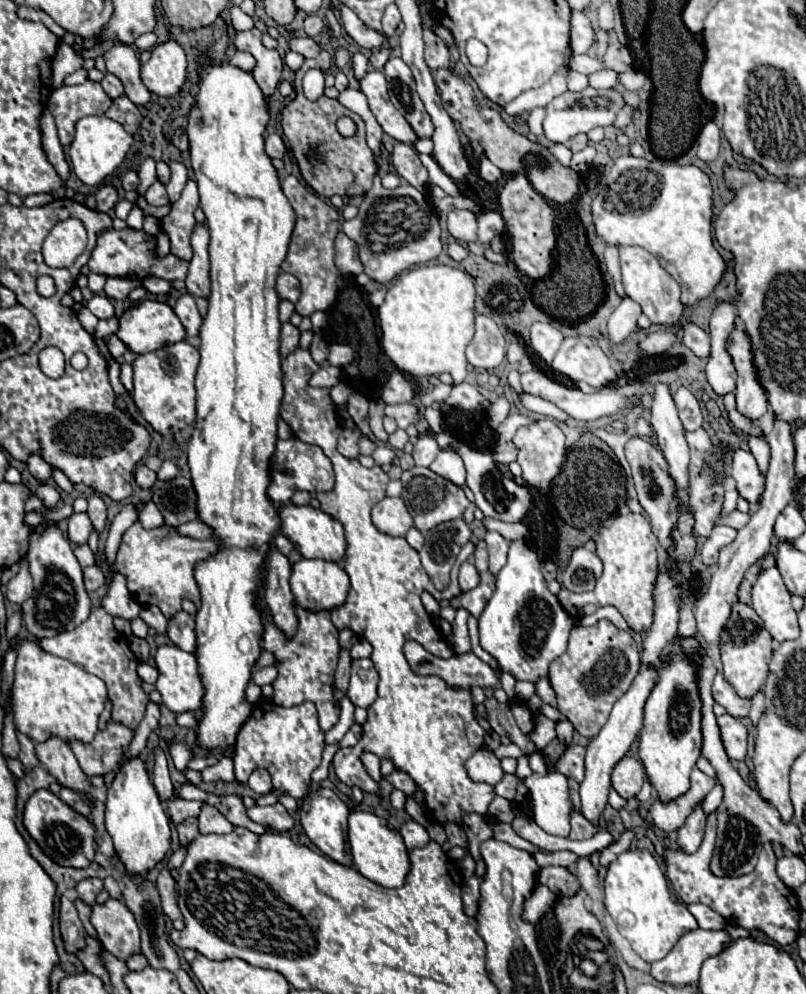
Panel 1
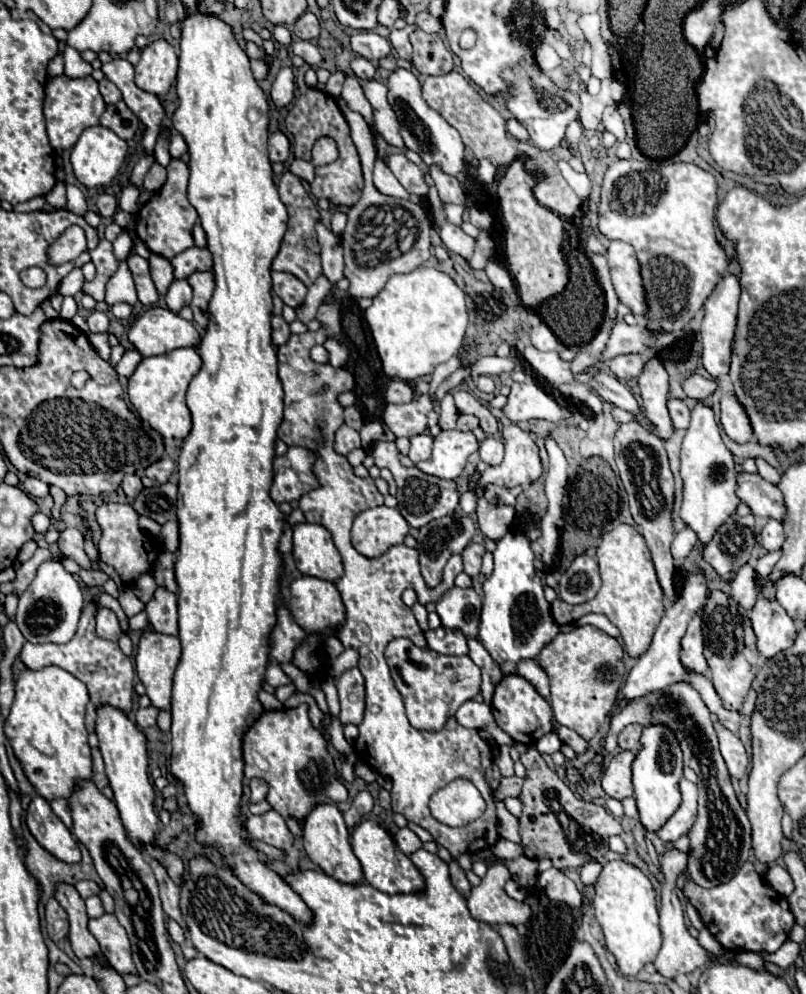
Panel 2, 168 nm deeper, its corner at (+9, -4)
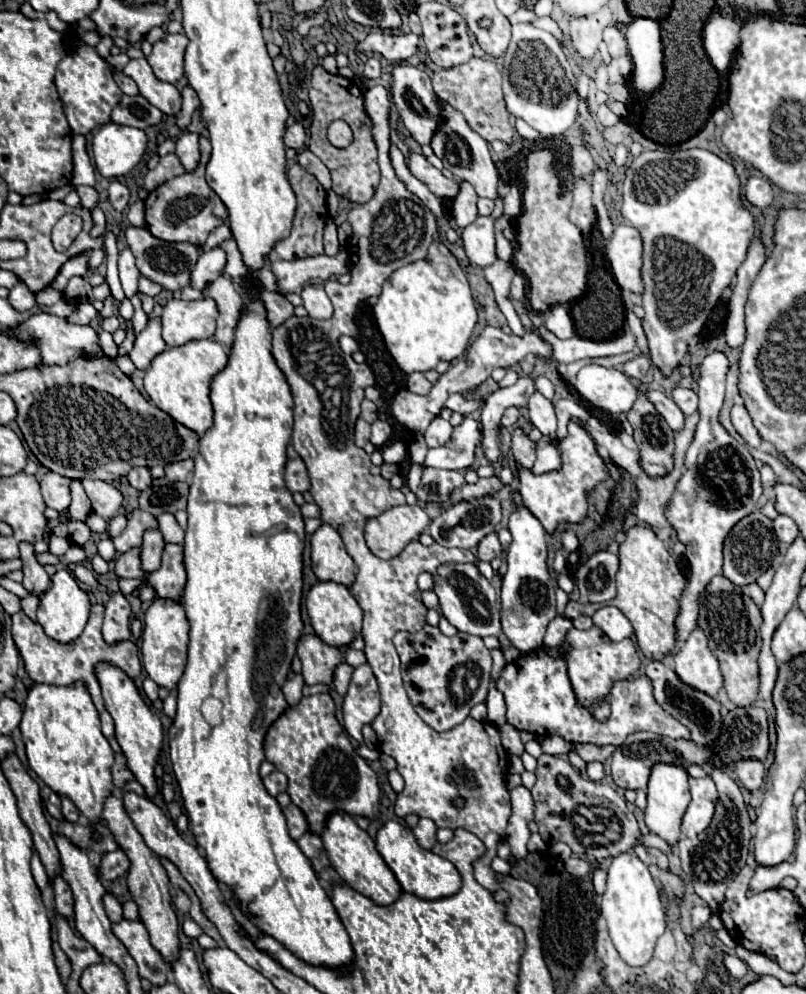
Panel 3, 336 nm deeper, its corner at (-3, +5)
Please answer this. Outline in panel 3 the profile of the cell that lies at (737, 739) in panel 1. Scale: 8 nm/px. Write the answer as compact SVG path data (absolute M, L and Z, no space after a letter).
M741 760L741 762L735 764L733 772L749 792L755 792L763 786L765 768L759 760Z

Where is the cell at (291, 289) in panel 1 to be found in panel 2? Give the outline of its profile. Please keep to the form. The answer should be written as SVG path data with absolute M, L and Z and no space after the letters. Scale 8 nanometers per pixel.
M273 271L273 293L289 307L297 307L307 293L307 287L291 273Z

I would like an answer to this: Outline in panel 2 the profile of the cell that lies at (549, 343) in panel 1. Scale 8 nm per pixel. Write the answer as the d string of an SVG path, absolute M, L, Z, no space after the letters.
M537 325L531 329L531 343L533 347L537 347L539 351L553 351L557 345L555 335L551 333L551 329L547 325Z

